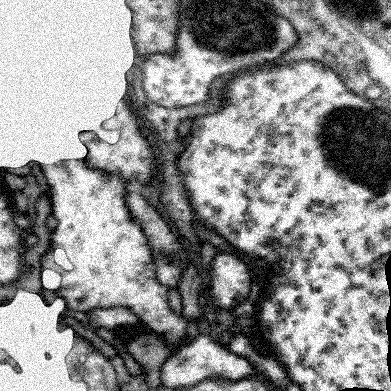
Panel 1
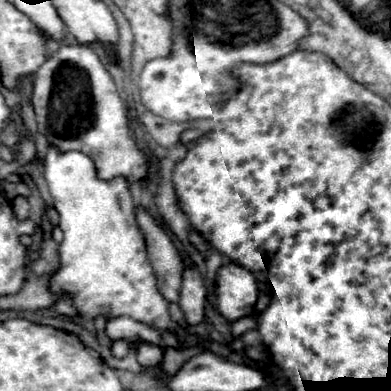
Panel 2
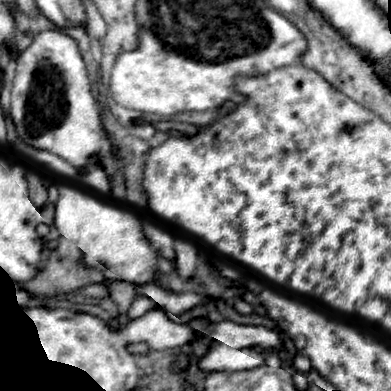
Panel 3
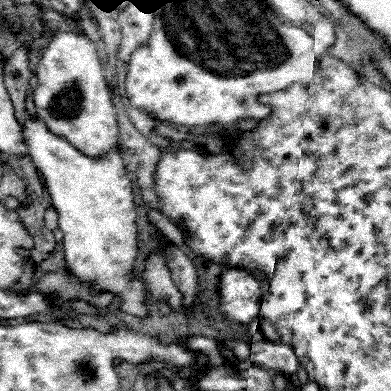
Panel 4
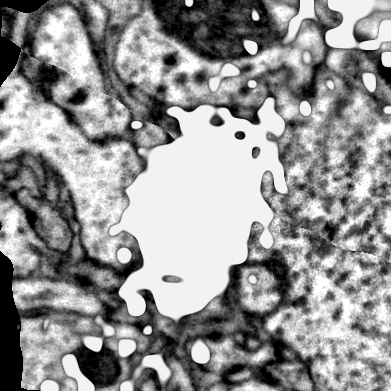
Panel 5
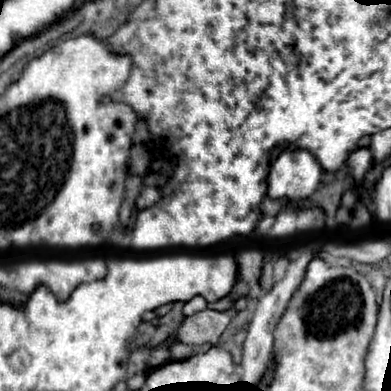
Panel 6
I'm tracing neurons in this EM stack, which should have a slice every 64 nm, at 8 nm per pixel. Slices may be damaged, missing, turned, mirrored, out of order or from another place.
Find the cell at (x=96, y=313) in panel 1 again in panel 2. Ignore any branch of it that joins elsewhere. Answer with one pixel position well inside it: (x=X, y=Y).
(x=126, y=328)

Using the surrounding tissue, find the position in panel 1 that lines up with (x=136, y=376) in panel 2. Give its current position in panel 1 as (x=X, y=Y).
(x=133, y=364)

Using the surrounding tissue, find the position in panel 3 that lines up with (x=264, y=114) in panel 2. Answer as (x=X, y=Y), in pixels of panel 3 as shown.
(x=249, y=128)

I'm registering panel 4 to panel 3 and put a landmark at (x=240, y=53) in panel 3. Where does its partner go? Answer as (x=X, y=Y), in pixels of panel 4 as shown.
(x=254, y=68)

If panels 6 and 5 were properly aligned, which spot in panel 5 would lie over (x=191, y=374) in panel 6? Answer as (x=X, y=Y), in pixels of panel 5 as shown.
(x=13, y=232)

